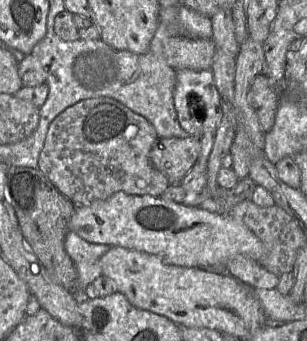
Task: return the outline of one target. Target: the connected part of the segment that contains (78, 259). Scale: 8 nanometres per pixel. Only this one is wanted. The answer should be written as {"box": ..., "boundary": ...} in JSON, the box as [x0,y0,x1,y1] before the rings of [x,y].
{"box":[64,231,111,297],"boundary":[[[67,231],[64,248],[77,270],[79,290],[74,295],[84,297],[86,286],[102,274],[99,260],[111,246],[90,243],[75,232]]]}

